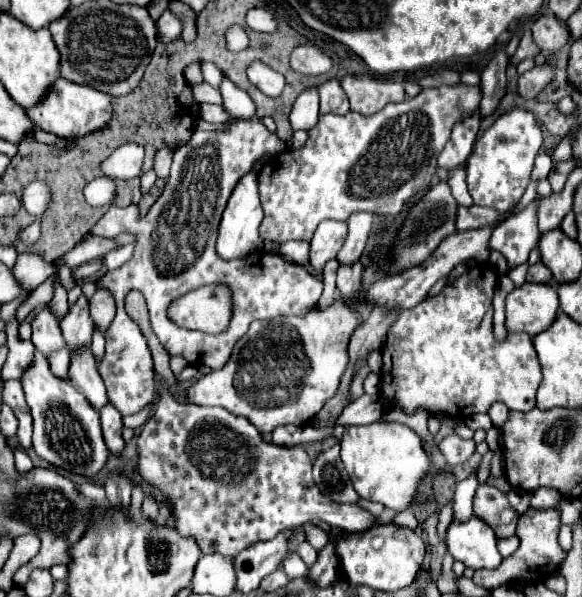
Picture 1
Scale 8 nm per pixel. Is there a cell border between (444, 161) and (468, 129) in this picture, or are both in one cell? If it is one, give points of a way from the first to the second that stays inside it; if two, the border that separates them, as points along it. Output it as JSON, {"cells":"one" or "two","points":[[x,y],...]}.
{"cells":"one","points":[[457,160],[466,143]]}

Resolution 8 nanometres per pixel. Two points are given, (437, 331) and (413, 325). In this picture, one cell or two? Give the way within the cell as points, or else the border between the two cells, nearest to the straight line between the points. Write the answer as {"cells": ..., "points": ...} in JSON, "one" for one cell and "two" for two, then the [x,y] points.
{"cells":"one","points":[[425,329]]}

